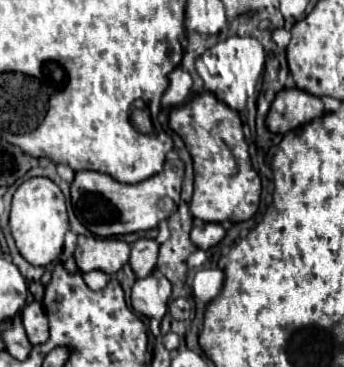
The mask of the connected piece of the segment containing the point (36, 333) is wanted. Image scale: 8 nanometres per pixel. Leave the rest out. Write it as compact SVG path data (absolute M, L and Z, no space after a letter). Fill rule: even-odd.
M31 301L23 313L21 313L23 327L27 331L27 337L33 345L41 345L49 339L49 319L43 311L43 305L39 301Z

